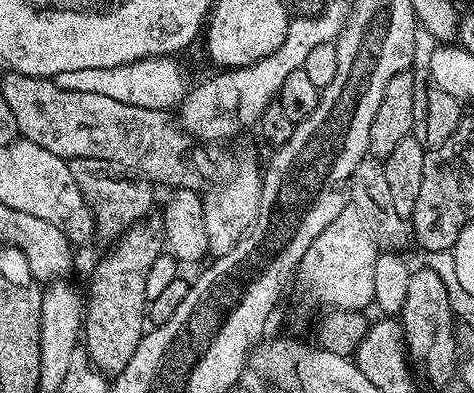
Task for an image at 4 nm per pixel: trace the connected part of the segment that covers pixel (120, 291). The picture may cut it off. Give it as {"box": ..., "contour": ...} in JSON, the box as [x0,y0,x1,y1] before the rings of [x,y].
{"box":[83,215,165,375],"contour":[[[150,215],[140,221],[137,221],[130,229],[124,231],[123,236],[116,242],[117,245],[97,266],[93,269],[93,278],[89,281],[89,297],[87,293],[87,300],[83,305],[83,348],[88,353],[89,358],[92,359],[93,364],[106,375],[116,375],[122,373],[127,367],[127,363],[131,363],[131,355],[135,355],[135,347],[139,347],[141,338],[147,329],[147,298],[145,295],[145,280],[147,279],[147,271],[149,265],[155,263],[155,259],[162,256],[163,244],[165,239],[164,222],[160,216]]]}

